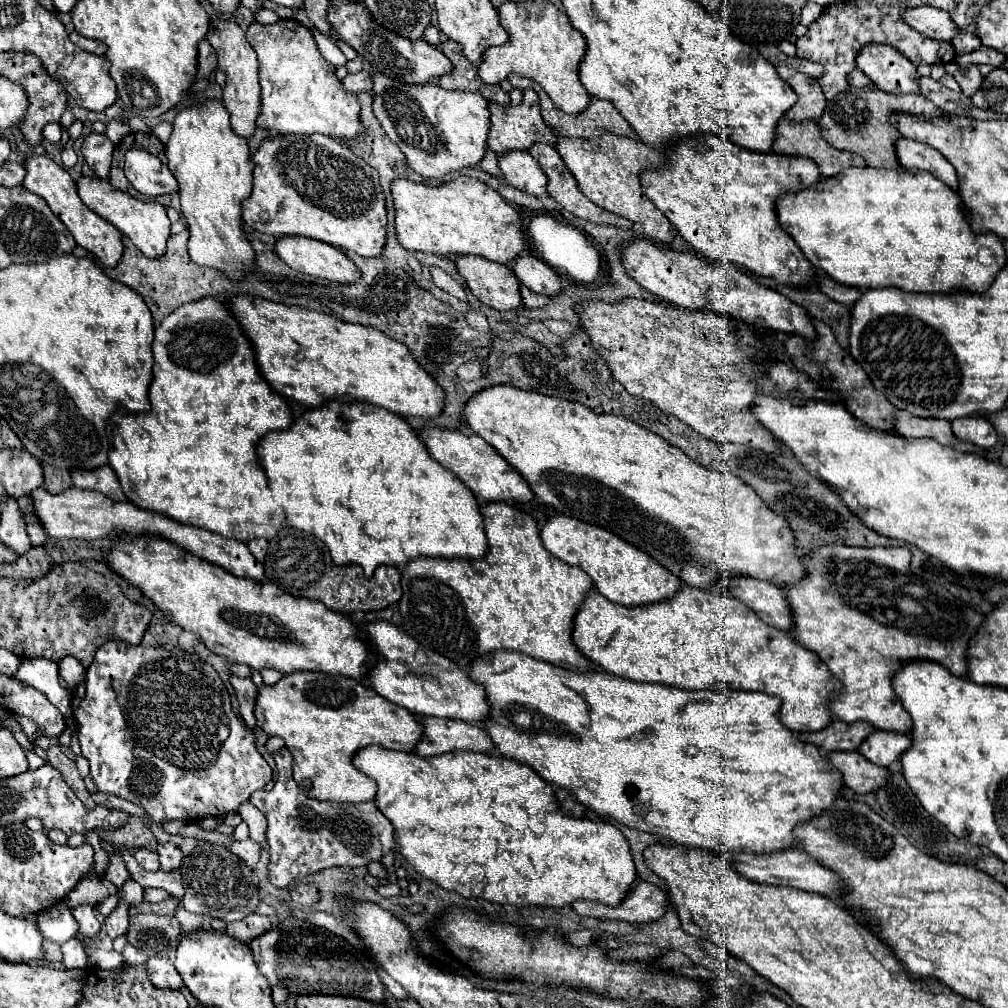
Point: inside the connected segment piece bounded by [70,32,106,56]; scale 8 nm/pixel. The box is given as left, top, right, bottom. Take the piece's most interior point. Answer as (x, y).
(88, 44)

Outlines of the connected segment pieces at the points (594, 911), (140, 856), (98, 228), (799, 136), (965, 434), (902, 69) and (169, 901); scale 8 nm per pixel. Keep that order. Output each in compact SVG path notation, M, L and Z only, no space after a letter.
M636 882L618 906L604 906L600 902L578 900L572 908L580 916L594 916L600 920L626 920L626 922L654 922L664 916L668 906L666 894L648 882Z
M148 848L136 850L136 852L134 852L134 858L136 858L136 862L138 862L144 870L158 870L158 868L160 868L156 852L152 852L152 850L148 850Z
M32 156L24 160L24 168L26 168L26 178L24 178L24 188L38 194L40 198L44 198L50 206L50 210L64 222L64 226L72 232L74 240L78 246L86 248L88 252L96 254L100 258L100 262L104 266L114 266L120 256L122 256L122 242L120 242L120 230L114 228L110 222L106 222L104 218L100 218L96 212L92 212L82 198L76 192L76 184L70 178L70 174L60 168L56 162L52 162L46 156Z
M780 118L772 152L790 154L790 156L808 156L818 164L824 178L836 176L848 166L866 164L862 156L836 150L826 140L822 140L816 120L794 122L788 118Z
M968 416L968 418L956 418L952 420L952 432L958 440L972 442L978 448L992 448L998 442L998 434L994 426L984 416Z
M866 44L856 54L856 66L880 88L892 94L918 92L918 74L912 62L892 46Z
M168 896L166 900L158 903L143 902L136 906L131 906L129 909L129 916L135 915L138 910L141 913L162 914L162 916L174 916L174 912L178 910L178 898Z

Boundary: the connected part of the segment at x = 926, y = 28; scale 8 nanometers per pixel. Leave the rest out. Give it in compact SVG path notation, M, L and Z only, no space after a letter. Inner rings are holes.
M920 6L904 12L904 22L908 22L916 32L940 42L952 42L958 34L958 26L952 16L932 6Z

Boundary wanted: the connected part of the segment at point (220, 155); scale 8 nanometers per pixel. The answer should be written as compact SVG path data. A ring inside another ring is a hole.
M208 98L202 104L194 104L182 108L174 118L174 130L166 144L168 168L178 180L180 186L180 200L182 212L188 222L190 240L188 240L188 254L196 264L214 266L228 274L228 278L238 280L242 274L252 266L254 250L248 244L242 232L242 212L240 202L250 196L252 192L252 162L250 162L250 148L248 140L240 138L230 126L230 114L226 112L224 104L216 98Z

